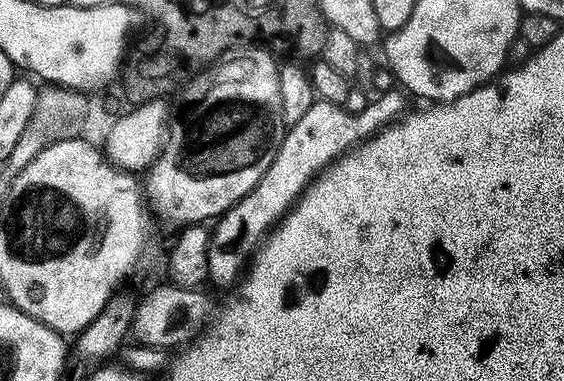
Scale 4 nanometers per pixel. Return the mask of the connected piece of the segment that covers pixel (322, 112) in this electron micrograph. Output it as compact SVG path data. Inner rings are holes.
M315 100L303 117L283 134L275 158L255 188L215 220L210 233L212 250L208 252L205 268L210 283L226 287L237 276L238 279L247 264L248 253L251 254L250 243L263 240L308 189L315 178L314 171L325 170L330 165L326 149L337 149L341 154L346 151L342 146L342 133L354 133L354 129L340 129L342 110L344 107L339 104Z

